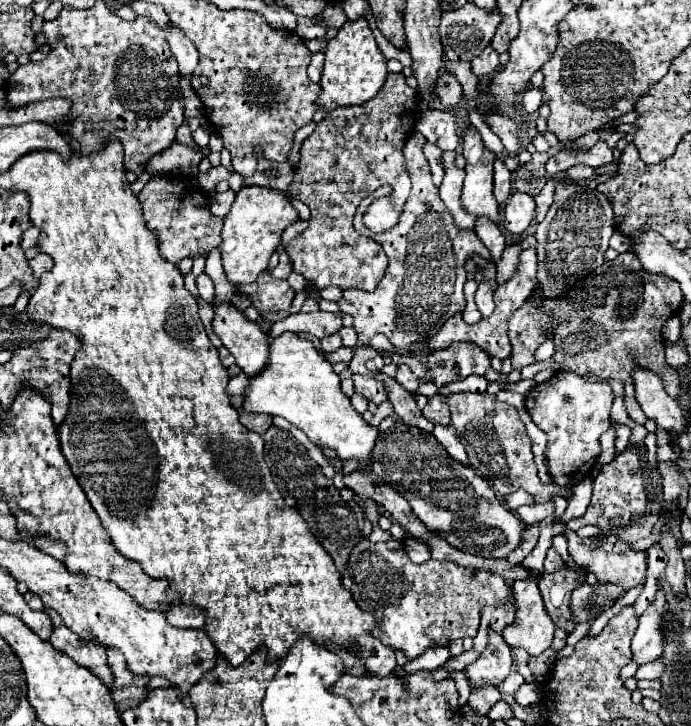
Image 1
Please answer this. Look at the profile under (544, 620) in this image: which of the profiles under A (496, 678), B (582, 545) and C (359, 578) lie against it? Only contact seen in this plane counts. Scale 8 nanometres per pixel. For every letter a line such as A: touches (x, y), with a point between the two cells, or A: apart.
A: touches (505, 641)
B: apart
C: touches (513, 595)

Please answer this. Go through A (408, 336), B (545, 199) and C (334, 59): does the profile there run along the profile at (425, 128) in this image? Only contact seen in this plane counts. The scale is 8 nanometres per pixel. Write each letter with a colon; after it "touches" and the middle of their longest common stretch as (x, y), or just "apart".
A: touches (421, 134)
B: apart
C: apart

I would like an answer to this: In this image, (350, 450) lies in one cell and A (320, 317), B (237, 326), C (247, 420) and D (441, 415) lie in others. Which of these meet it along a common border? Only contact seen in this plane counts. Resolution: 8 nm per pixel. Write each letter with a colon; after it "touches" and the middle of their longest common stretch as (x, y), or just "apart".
A: touches (283, 333)
B: touches (267, 361)
C: touches (256, 412)
D: apart

